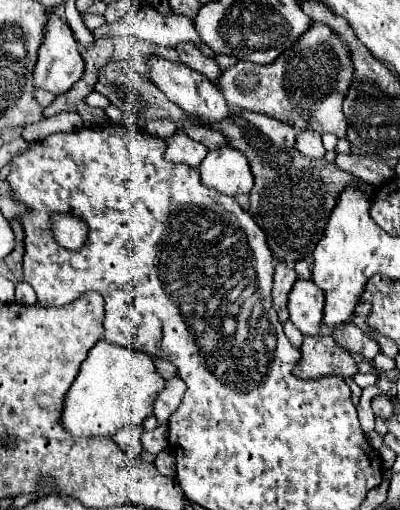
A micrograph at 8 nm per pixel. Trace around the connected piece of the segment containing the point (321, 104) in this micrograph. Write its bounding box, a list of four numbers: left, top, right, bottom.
[220,22,352,138]

